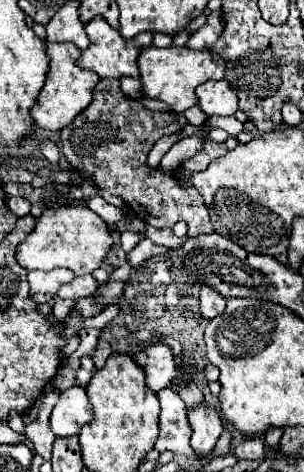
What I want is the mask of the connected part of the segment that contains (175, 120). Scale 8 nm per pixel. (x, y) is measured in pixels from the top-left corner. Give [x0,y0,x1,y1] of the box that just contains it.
[61,79,213,237]

